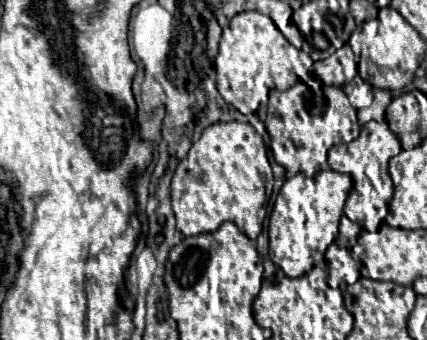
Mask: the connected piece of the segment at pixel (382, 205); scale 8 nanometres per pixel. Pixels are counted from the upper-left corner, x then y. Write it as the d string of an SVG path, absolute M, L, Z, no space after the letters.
M386 121L365 124L359 138L350 142L349 146L339 144L329 150L329 166L337 172L347 172L353 181L353 188L345 202L344 214L347 214L351 222L357 222L368 232L377 232L387 216L389 202L393 198L393 182L387 172L387 162L399 152L401 144L397 136L389 130Z

